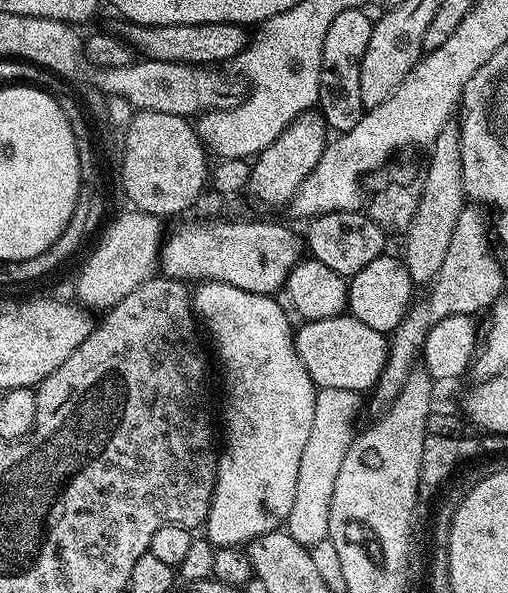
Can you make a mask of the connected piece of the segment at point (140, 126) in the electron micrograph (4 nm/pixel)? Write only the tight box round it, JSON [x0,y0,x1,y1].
[122,110,212,214]

